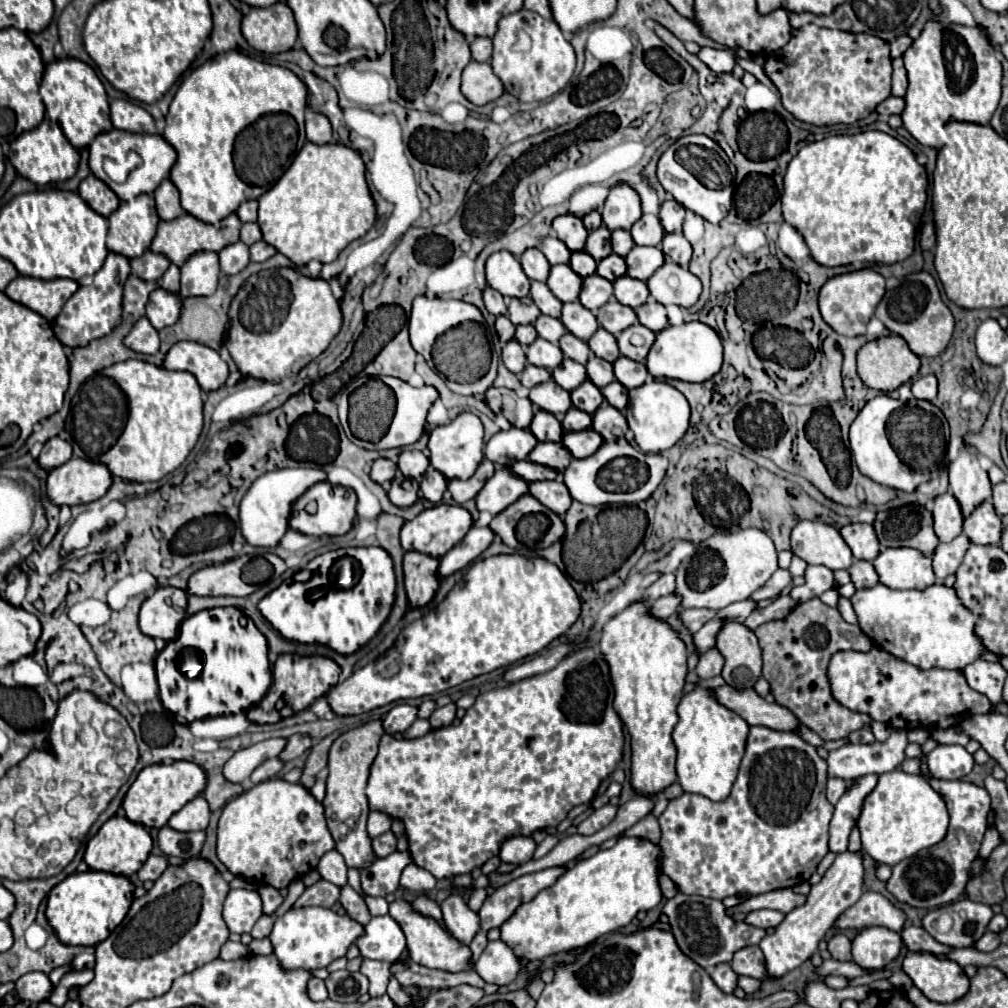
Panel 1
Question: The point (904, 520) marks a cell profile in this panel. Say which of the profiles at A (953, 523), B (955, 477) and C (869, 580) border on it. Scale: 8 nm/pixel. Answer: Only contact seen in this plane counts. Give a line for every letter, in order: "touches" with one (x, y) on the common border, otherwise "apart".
A: touches (934, 528)
B: apart
C: apart

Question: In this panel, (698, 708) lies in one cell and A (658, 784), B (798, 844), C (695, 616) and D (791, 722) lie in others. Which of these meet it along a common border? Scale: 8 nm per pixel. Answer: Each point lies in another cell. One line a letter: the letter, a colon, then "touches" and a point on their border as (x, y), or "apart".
A: touches (673, 739)
B: touches (734, 780)
C: apart
D: touches (730, 709)

